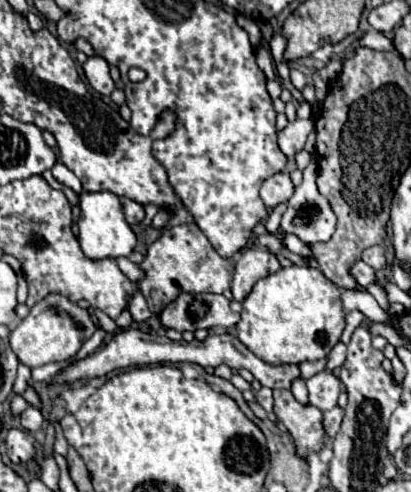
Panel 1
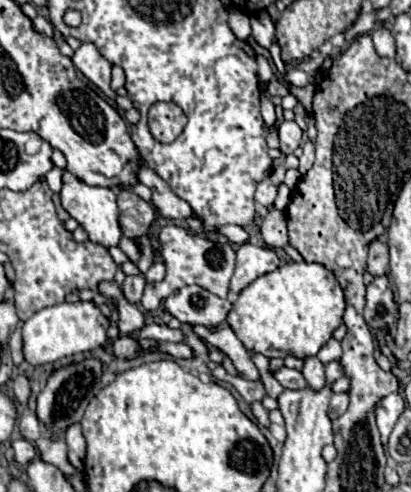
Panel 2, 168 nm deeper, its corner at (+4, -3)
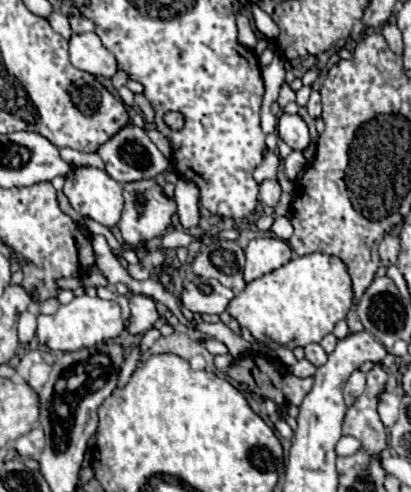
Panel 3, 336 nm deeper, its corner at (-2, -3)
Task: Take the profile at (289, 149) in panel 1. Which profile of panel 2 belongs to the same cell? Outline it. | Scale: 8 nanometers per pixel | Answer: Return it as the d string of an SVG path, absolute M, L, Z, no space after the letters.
M284 120L280 126L278 126L278 134L280 134L280 150L284 154L292 154L298 146L300 146L300 140L302 140L302 130L296 122L288 122Z

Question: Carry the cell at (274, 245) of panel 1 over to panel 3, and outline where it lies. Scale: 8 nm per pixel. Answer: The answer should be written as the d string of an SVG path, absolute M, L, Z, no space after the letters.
M128 122L122 130L118 130L118 134L114 134L114 138L110 138L110 142L104 142L96 152L104 160L106 172L118 182L156 178L160 172L164 172L168 168L168 158L154 146L154 142L148 138L146 130L138 128L132 122Z

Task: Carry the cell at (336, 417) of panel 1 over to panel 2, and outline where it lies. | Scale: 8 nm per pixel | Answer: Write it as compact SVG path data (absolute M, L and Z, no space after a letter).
M334 394L330 398L330 420L336 420L348 408L348 394Z

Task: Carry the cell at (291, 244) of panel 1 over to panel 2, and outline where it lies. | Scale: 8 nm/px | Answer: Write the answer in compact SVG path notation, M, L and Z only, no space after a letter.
M270 208L270 212L260 224L260 230L262 230L264 242L272 248L284 248L289 243L285 212L278 212L276 208Z

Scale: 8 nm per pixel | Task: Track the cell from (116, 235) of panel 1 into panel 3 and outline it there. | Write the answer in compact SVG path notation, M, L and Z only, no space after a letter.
M74 166L66 174L66 184L64 184L64 190L62 192L70 200L72 208L78 210L82 216L92 218L92 220L100 222L106 228L118 224L120 214L122 214L122 206L124 206L122 184L116 182L116 180L112 180L104 170L92 168L92 166Z

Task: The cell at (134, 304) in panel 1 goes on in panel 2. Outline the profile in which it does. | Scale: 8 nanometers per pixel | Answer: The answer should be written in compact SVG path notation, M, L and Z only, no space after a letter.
M126 276L126 280L124 280L124 296L126 296L126 300L130 304L138 304L140 298L142 298L144 286L146 286L146 280L142 276Z

